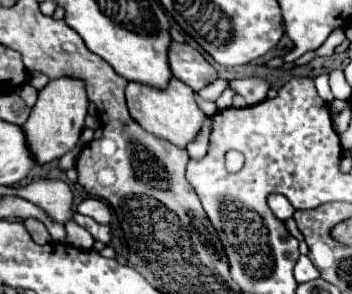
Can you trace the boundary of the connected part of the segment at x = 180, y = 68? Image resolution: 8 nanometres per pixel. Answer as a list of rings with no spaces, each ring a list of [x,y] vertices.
[[[173,40],[167,58],[173,76],[185,82],[187,86],[191,86],[195,92],[199,92],[217,78],[215,68],[189,44],[181,44]]]

